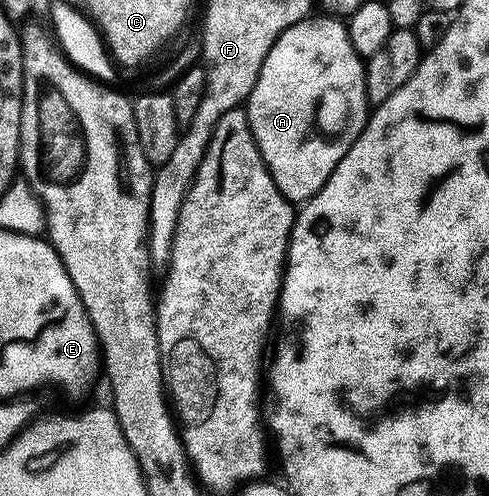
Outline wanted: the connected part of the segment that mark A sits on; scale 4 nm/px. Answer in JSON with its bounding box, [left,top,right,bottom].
[247,17,371,205]

